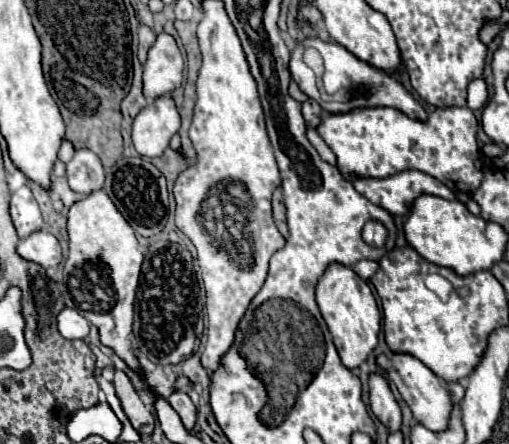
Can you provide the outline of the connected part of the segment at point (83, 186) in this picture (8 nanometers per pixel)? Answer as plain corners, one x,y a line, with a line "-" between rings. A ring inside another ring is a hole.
76,150
74,158
66,164
66,178
74,192
90,194
104,186
104,168
94,152

